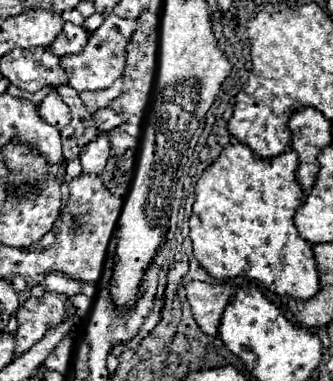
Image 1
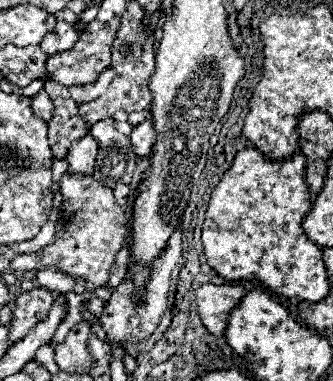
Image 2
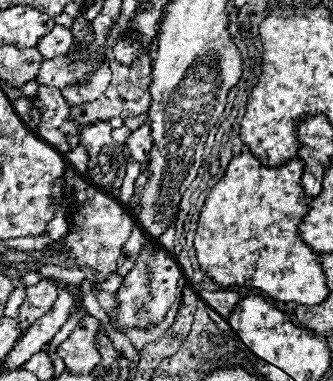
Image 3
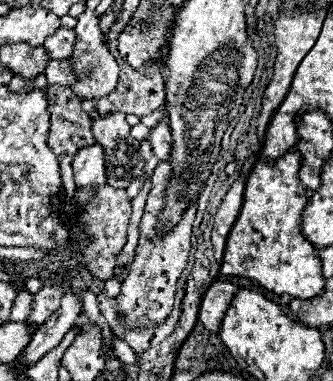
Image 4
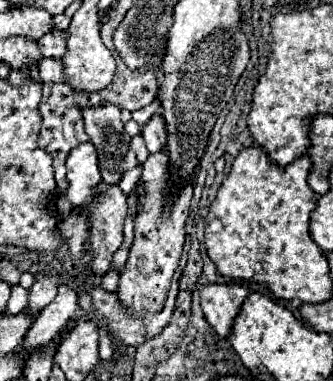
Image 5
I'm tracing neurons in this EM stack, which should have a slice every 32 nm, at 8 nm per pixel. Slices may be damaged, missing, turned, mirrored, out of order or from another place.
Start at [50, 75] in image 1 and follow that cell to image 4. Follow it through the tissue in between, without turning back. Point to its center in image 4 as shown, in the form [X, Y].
[24, 60]

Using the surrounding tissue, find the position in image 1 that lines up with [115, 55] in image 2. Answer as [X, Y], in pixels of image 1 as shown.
[127, 58]

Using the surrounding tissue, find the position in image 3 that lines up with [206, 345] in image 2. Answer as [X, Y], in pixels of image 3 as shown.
[212, 340]

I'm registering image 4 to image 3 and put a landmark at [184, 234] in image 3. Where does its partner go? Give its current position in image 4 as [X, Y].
[201, 229]

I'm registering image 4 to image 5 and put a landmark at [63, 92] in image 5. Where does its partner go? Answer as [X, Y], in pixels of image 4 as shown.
[68, 94]

